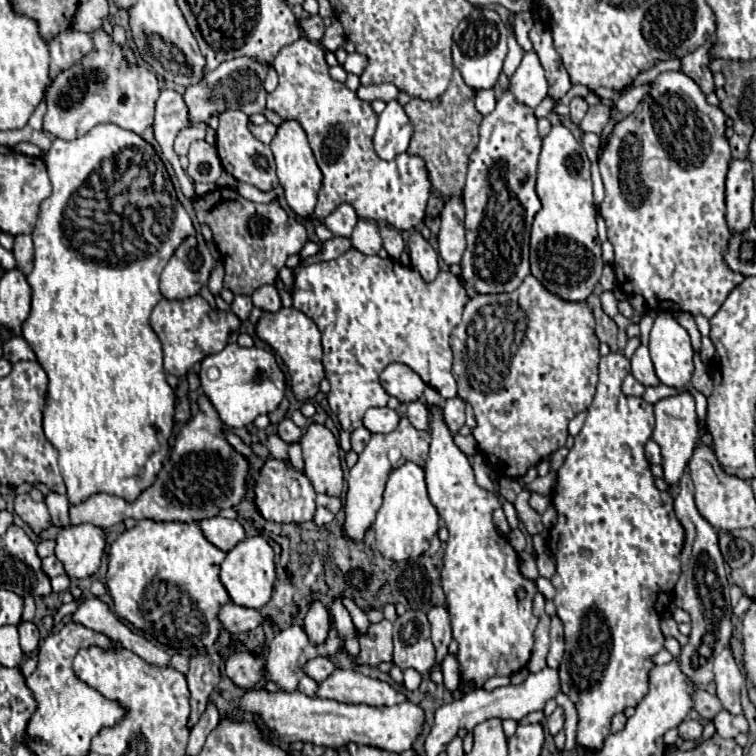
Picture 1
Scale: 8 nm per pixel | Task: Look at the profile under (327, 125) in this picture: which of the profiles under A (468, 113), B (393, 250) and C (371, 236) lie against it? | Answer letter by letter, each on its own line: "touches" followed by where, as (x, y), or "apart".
A: touches (429, 178)
B: touches (393, 226)
C: touches (370, 219)

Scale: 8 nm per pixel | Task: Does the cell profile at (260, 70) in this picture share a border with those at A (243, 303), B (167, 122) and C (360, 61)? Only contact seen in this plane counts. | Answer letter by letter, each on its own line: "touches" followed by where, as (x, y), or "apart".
A: apart
B: touches (187, 105)
C: apart

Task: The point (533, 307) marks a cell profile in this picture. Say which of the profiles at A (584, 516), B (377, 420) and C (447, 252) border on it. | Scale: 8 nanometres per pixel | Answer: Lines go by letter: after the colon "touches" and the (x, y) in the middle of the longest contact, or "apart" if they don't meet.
A: touches (597, 384)
B: apart
C: apart

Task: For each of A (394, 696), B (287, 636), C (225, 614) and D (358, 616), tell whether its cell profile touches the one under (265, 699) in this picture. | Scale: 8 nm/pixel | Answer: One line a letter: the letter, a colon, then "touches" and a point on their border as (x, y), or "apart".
A: touches (361, 703)
B: touches (288, 691)
C: apart
D: apart

